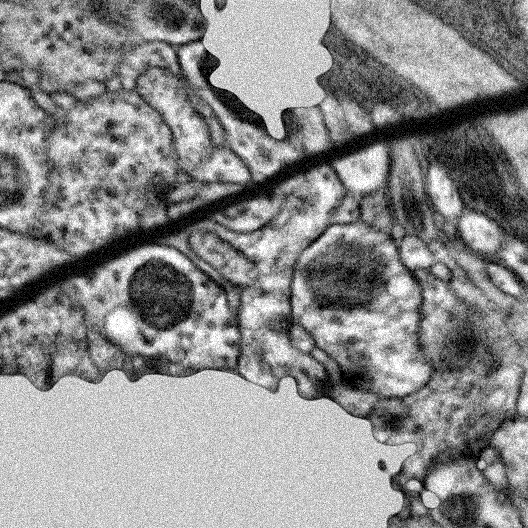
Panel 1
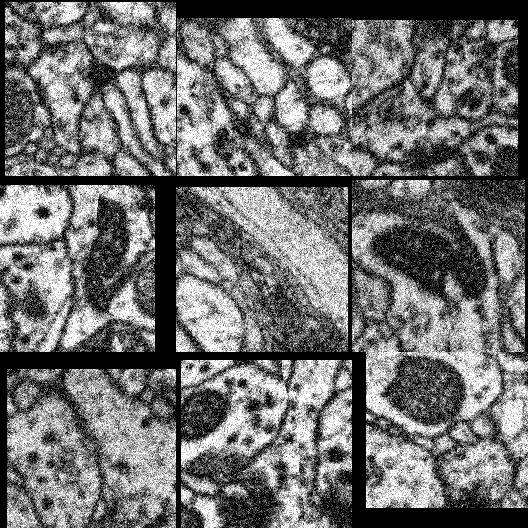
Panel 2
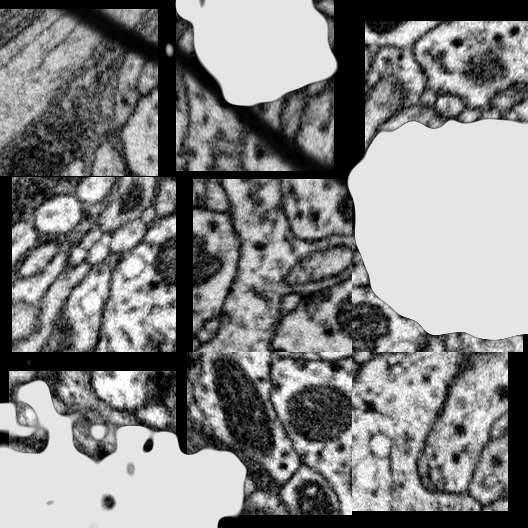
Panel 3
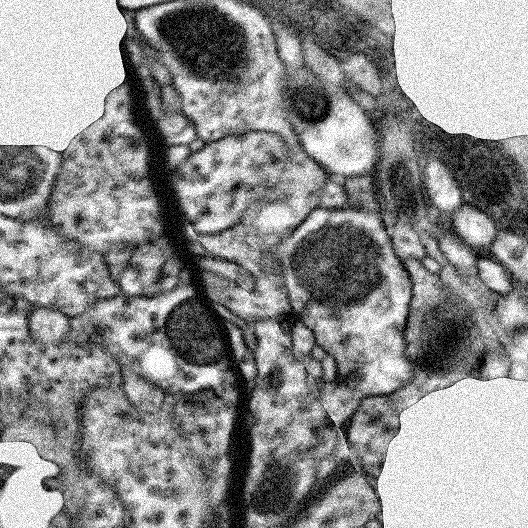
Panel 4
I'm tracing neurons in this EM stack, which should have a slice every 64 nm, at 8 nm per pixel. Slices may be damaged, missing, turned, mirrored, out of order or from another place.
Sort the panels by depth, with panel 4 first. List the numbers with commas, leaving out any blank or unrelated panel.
4, 1, 3, 2

